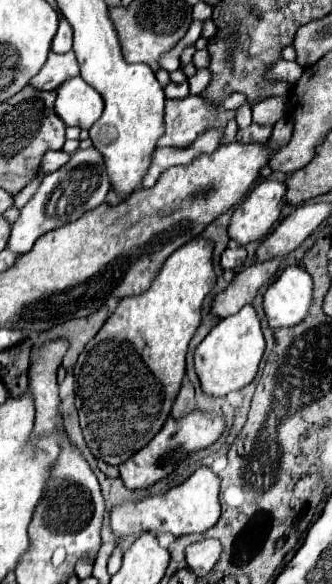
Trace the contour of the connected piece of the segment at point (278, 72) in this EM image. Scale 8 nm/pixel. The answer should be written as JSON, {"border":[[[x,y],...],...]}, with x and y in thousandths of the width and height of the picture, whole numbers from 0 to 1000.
{"border":[[[837,101],[837,108],[825,108],[825,115],[813,115],[813,122],[801,122],[801,135],[813,139],[873,139],[873,146],[886,146],[904,128],[910,128],[910,115],[898,115],[892,104],[861,104],[861,101]]]}

